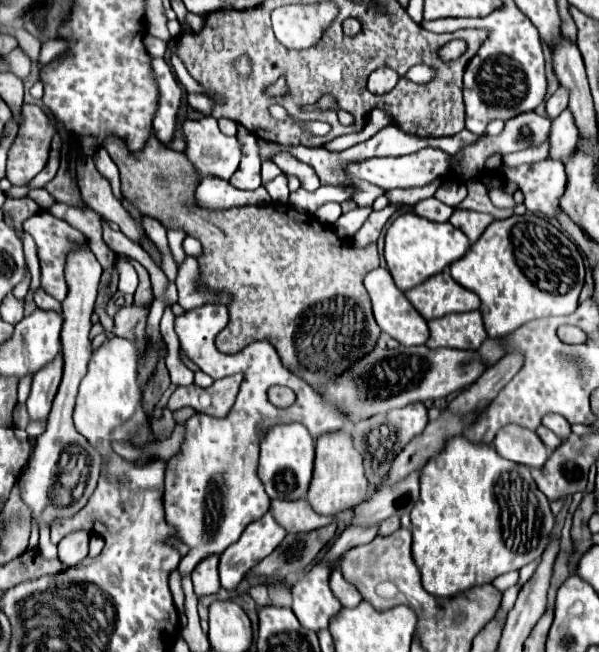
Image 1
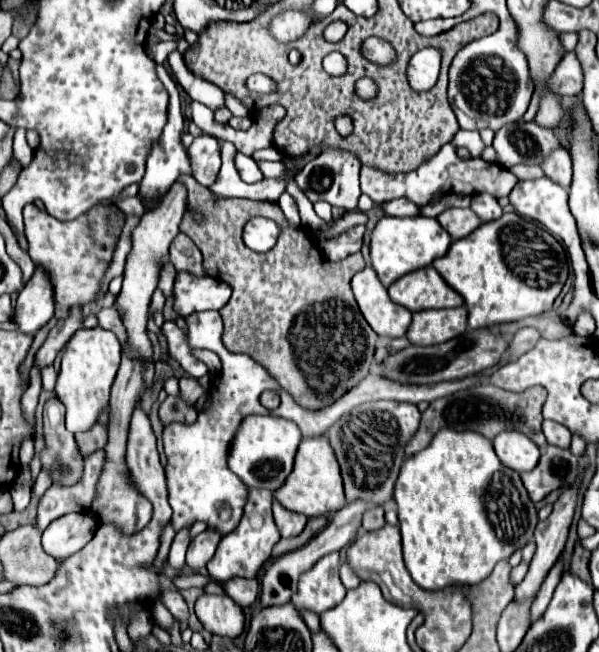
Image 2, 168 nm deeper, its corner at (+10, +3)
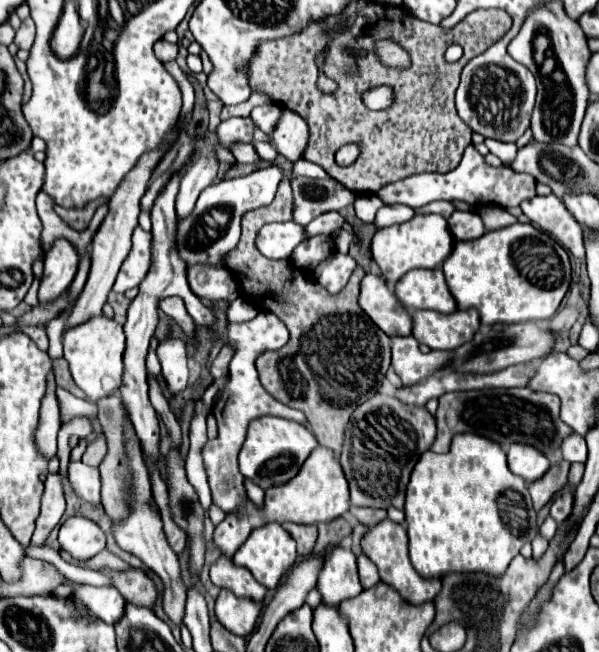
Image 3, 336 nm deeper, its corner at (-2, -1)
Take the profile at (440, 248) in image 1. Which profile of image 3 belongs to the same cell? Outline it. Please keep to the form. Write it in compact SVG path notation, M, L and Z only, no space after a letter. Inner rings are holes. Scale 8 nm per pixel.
M416 214L412 220L400 226L388 226L384 230L378 230L372 238L372 258L380 266L388 286L394 286L412 268L440 266L452 252L452 244L452 234L448 232L448 224L440 214Z

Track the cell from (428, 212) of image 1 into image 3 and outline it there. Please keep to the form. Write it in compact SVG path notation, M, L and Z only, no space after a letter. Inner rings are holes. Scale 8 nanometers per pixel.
M390 204L390 206L382 206L376 212L374 218L374 226L376 228L386 228L386 226L394 226L394 224L402 224L408 222L414 216L414 210L404 206L404 204Z

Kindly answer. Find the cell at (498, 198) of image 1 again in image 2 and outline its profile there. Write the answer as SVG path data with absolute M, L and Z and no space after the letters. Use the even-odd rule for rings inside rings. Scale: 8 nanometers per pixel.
M474 194L472 196L472 206L470 206L482 222L490 222L502 216L502 208L498 204L498 200L490 194Z

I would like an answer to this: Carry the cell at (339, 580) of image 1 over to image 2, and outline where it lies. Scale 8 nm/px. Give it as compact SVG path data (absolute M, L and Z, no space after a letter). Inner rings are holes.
M348 564L340 566L340 580L342 580L342 584L344 584L346 590L352 590L352 588L356 588L360 584L358 576L348 568Z

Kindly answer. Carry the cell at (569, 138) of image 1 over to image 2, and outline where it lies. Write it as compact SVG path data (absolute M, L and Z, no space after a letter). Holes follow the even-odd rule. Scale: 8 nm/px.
M564 146L554 148L540 162L540 168L544 170L546 176L550 176L552 180L556 180L558 184L564 184L564 188L568 188L568 184L572 180L572 160L570 160L570 154Z

